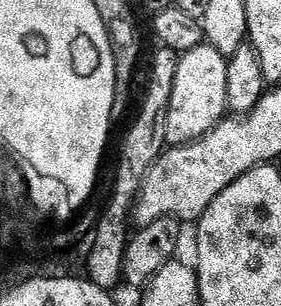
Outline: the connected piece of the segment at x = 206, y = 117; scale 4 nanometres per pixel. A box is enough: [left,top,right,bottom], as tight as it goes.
[166,43,228,146]

